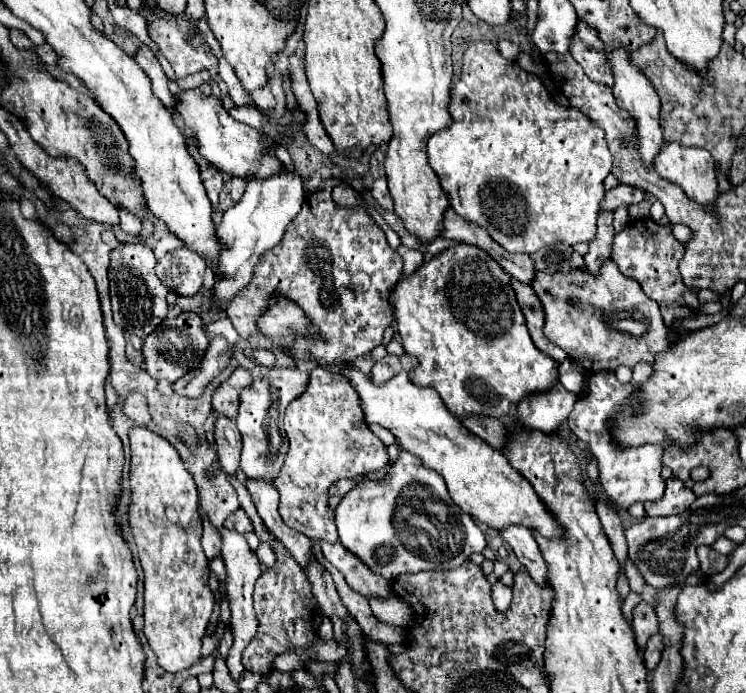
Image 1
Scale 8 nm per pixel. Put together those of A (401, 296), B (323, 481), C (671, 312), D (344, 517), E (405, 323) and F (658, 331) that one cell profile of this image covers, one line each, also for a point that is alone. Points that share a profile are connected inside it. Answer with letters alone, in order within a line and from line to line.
A E
B
C
D
F

